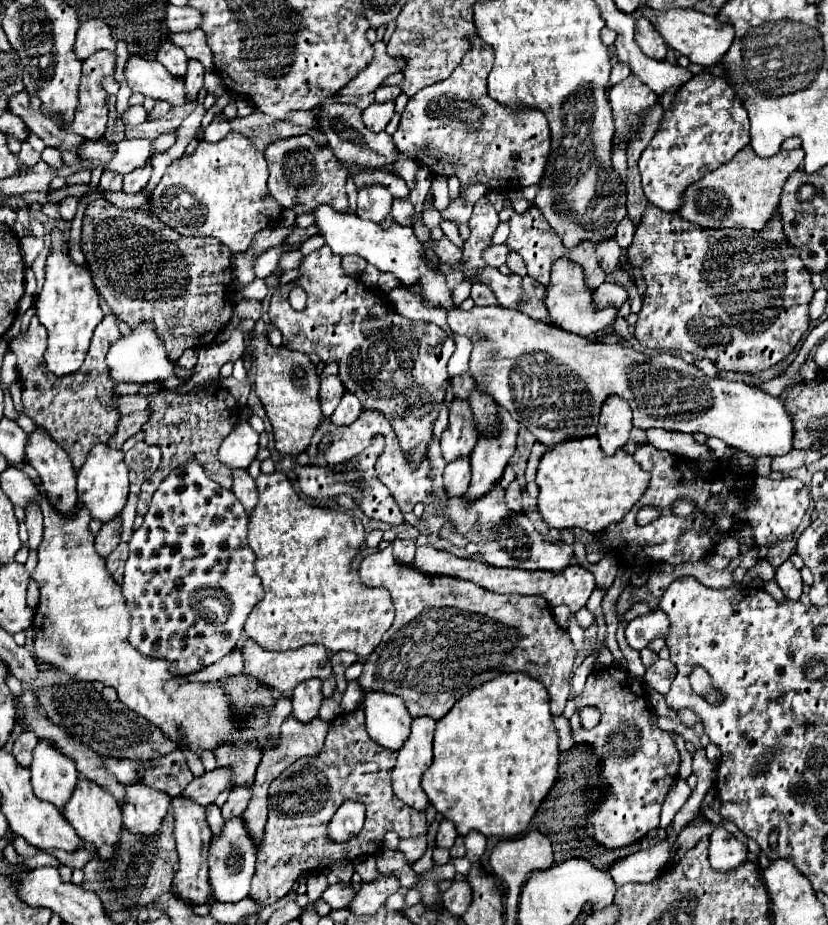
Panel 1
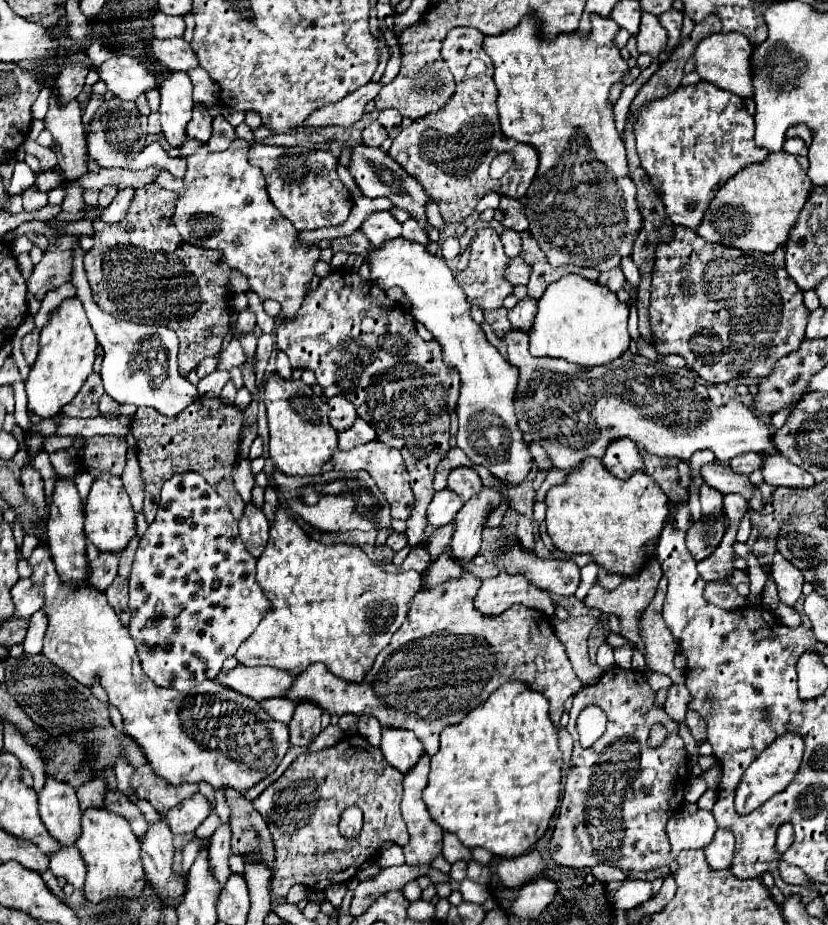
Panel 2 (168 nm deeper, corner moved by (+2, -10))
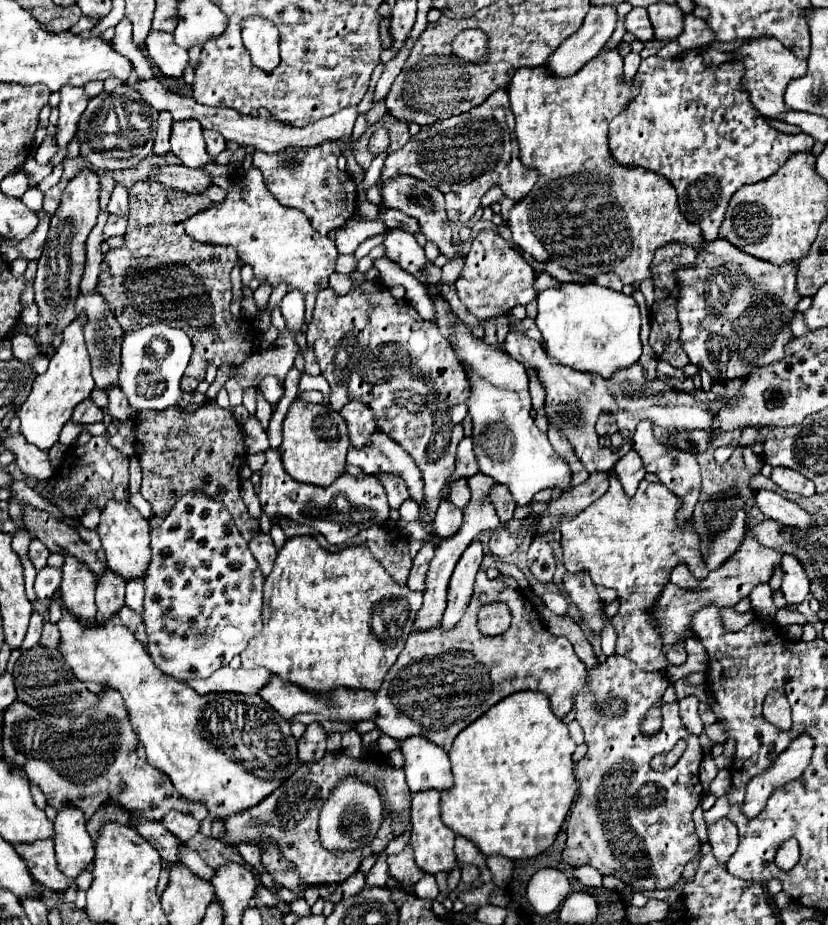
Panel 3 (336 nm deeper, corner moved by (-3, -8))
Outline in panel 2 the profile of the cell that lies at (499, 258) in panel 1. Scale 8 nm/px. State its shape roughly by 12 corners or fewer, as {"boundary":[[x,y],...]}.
{"boundary":[[511,259],[507,281],[527,285],[531,267],[521,259]]}

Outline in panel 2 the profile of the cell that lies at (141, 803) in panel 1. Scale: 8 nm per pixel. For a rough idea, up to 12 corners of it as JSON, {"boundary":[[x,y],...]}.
{"boundary":[[165,821],[141,839],[145,875],[163,905],[181,903],[187,875],[173,871]]}

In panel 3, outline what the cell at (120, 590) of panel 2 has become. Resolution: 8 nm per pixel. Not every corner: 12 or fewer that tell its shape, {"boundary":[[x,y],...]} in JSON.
{"boundary":[[128,605],[120,609],[122,623],[146,645],[142,617]]}

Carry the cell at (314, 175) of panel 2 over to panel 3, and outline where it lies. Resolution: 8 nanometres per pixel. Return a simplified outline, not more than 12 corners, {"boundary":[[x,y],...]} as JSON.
{"boundary":[[296,149],[254,151],[270,193],[320,235],[356,213],[356,183]]}

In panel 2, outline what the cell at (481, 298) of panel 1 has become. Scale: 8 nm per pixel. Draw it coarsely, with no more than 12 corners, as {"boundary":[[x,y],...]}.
{"boundary":[[507,309],[485,311],[485,319],[503,337],[511,331]]}

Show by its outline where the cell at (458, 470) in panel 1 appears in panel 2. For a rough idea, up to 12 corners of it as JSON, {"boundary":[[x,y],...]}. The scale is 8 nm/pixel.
{"boundary":[[437,491],[429,503],[427,521],[443,527],[461,509],[459,495]]}

